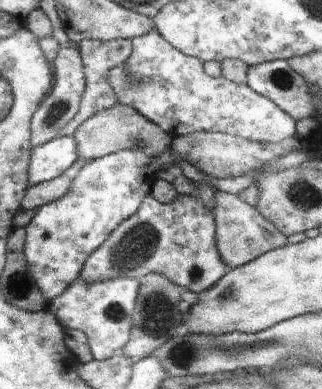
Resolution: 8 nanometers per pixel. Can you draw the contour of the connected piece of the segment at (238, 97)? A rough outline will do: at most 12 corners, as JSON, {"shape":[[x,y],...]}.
{"shape":[[157,28],[129,38],[150,80],[118,102],[172,138],[217,132],[277,144],[296,120],[247,84],[208,76]]}

